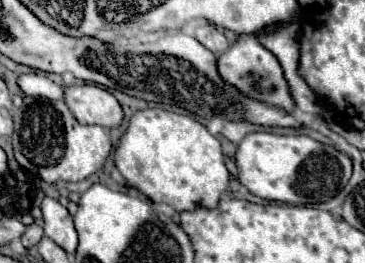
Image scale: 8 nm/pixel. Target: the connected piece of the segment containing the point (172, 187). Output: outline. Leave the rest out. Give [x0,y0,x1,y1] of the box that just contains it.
[114,109,230,213]

